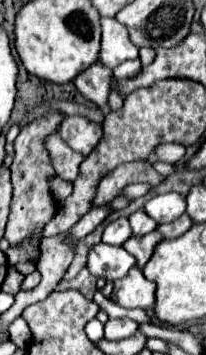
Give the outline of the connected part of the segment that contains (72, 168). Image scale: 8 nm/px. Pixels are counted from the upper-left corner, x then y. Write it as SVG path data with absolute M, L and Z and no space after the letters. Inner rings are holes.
M57 134L47 138L47 150L53 158L53 166L55 166L57 176L61 176L63 180L73 182L79 176L79 166L85 160L85 156L71 150Z

